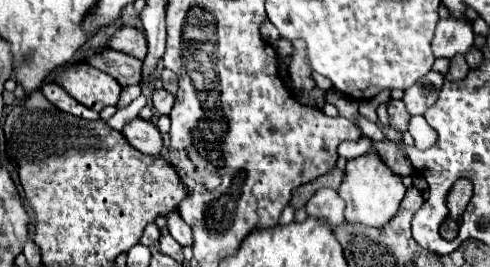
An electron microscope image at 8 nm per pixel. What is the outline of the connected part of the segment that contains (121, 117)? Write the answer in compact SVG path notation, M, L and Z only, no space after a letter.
M141 94L130 106L117 109L116 113L106 124L108 124L110 128L114 128L114 130L122 130L122 126L124 126L126 122L130 122L132 118L138 117L140 110L146 105L146 102L146 97Z

